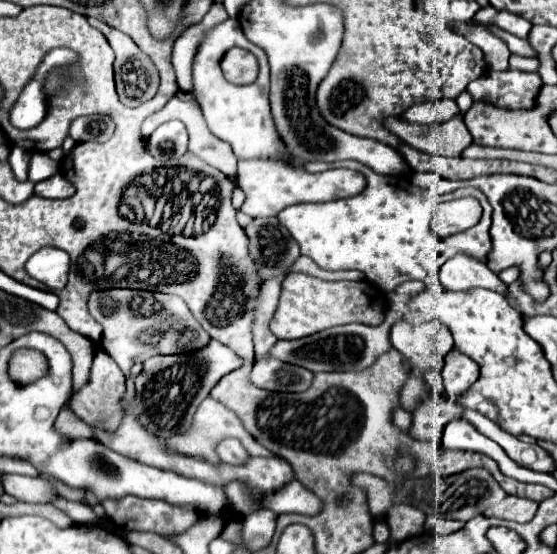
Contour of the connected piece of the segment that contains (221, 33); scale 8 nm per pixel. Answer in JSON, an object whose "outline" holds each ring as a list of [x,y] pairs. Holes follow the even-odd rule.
{"outline":[[[226,19],[224,23],[216,25],[212,31],[208,31],[206,39],[198,47],[198,53],[194,59],[192,95],[198,97],[198,103],[202,105],[208,129],[218,139],[230,143],[230,147],[238,159],[272,157],[272,159],[284,161],[284,153],[288,157],[288,151],[284,151],[284,145],[282,145],[282,137],[278,137],[278,131],[274,129],[274,119],[272,119],[270,101],[268,101],[268,87],[270,87],[268,77],[270,75],[268,75],[266,53],[260,47],[256,47],[254,43],[246,41],[236,19]],[[232,47],[242,47],[242,49],[256,55],[258,65],[260,65],[260,73],[252,85],[232,85],[224,79],[222,69],[220,69],[220,59]]]}

